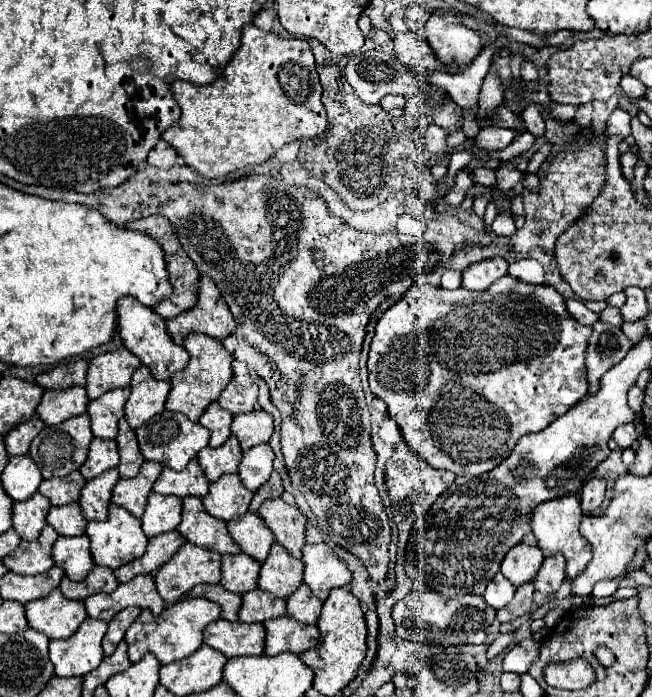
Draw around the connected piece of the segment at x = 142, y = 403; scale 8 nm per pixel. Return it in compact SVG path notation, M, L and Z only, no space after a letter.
M140 367L132 375L130 399L126 403L126 419L132 429L140 427L144 421L164 411L166 397L170 393L170 381L158 381L146 367Z

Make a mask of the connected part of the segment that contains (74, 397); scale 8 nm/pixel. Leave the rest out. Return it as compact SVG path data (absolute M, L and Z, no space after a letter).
M68 387L68 389L58 389L58 391L50 389L44 393L36 413L46 425L58 425L66 421L68 417L86 413L88 403L90 399L84 387Z

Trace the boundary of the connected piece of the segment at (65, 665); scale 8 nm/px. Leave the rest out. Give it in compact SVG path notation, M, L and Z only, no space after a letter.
M88 617L80 629L62 641L50 641L50 661L54 663L58 677L86 675L94 671L104 659L102 637L106 633L106 623Z

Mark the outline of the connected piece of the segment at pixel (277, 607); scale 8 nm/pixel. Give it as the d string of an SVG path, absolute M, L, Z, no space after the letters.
M252 589L242 595L242 609L240 609L240 621L244 623L264 623L272 617L284 617L286 615L286 601L270 595L262 589Z

